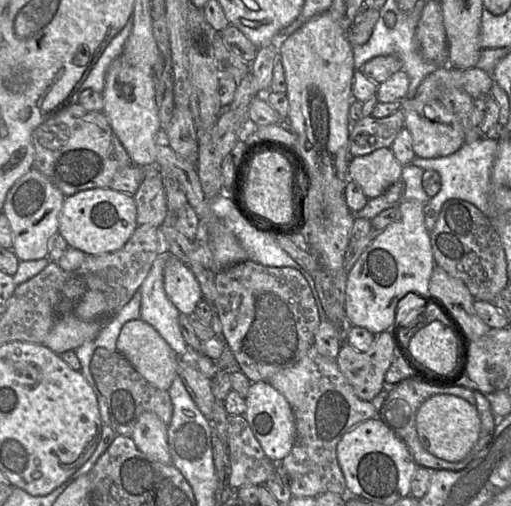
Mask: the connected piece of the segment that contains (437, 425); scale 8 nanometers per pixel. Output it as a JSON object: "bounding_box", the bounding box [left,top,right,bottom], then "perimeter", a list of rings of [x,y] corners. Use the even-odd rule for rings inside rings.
{"bounding_box":[416,394,481,462],"perimeter":[[[436,394],[418,409],[416,428],[421,445],[432,455],[448,462],[466,458],[479,439],[481,419],[476,408],[454,395]]]}

